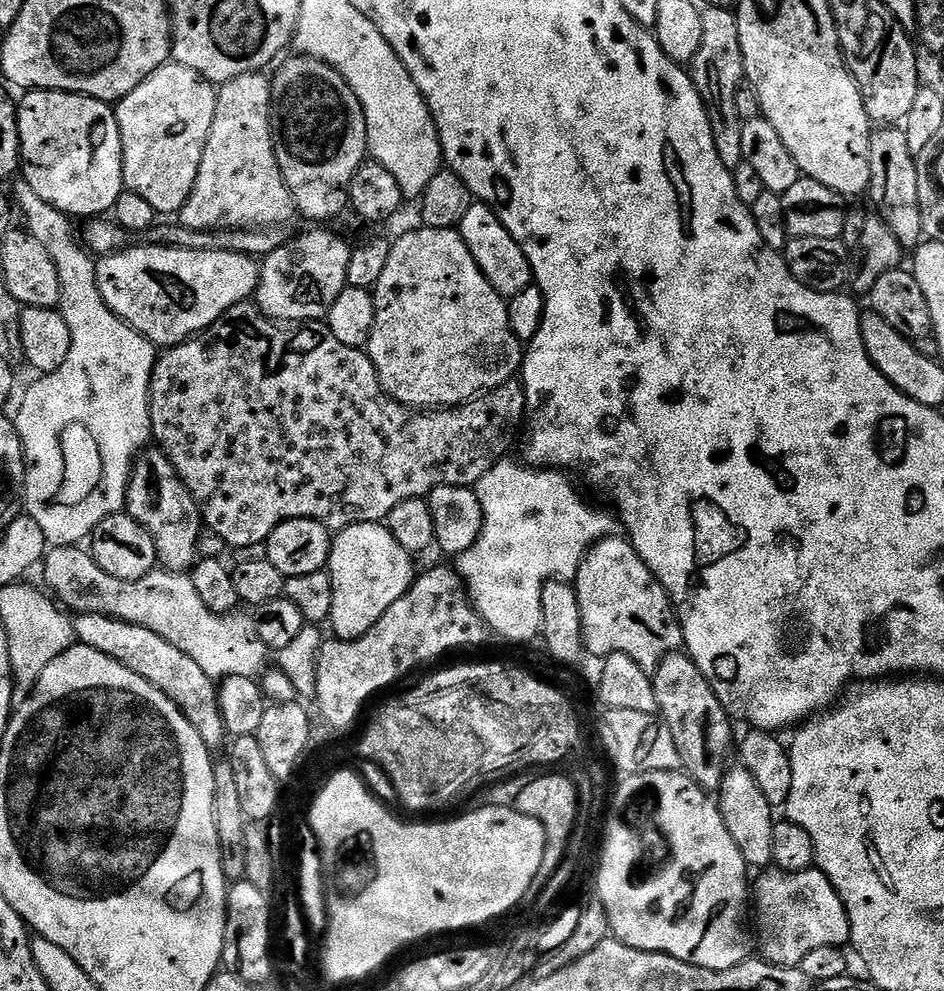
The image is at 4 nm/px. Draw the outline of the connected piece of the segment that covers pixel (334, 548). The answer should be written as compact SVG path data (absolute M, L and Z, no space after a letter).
M370 520L354 522L344 527L329 547L326 572L330 580L332 608L361 610L370 604L385 601L396 585L408 587L416 577L407 545L393 535L385 524Z

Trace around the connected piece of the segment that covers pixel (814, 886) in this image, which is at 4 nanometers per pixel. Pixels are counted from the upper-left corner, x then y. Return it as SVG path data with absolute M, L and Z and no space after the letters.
M772 870L768 873L769 876L760 884L764 909L760 912L758 948L764 951L761 952L763 959L780 968L794 968L802 958L806 958L806 954L810 954L810 950L839 949L840 944L849 943L852 927L848 912L823 872L809 870L785 875L779 870Z

